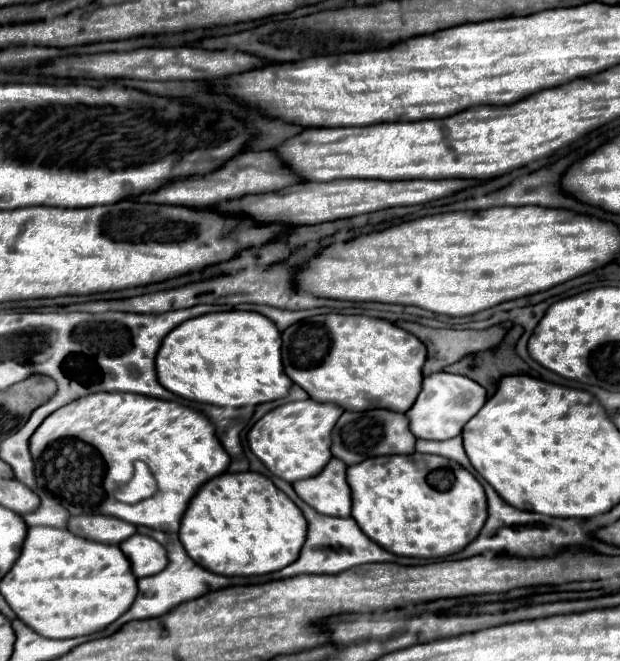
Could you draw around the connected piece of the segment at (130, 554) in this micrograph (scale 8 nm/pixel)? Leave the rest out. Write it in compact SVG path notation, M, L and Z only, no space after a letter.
M136 533L134 537L122 541L120 549L130 561L136 577L150 577L154 573L160 573L168 565L166 549L162 549L162 545L148 535Z

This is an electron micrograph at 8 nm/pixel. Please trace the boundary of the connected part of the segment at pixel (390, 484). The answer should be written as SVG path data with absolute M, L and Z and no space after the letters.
M440 455L370 457L348 467L352 517L380 547L394 555L440 559L462 551L482 531L488 509L486 493L472 473Z

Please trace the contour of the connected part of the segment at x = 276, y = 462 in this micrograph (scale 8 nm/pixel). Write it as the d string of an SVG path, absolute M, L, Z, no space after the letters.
M312 399L284 403L254 423L248 431L248 445L276 477L288 483L314 477L332 459L330 431L342 413L344 409L334 403L318 403Z

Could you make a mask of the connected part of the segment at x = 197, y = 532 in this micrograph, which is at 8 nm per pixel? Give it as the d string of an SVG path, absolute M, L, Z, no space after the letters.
M254 471L218 475L190 501L182 525L180 541L198 565L218 575L266 575L298 559L306 541L306 519L302 511L276 485Z

